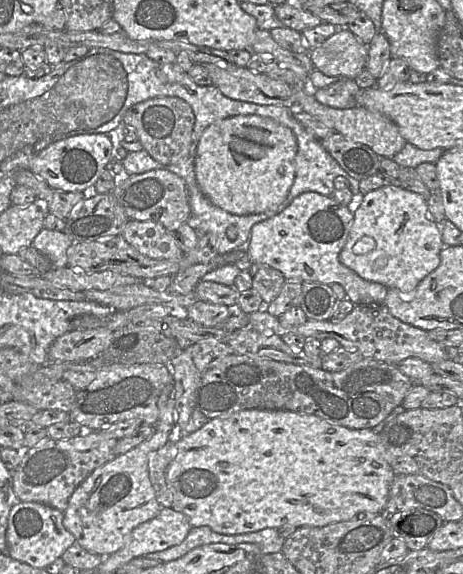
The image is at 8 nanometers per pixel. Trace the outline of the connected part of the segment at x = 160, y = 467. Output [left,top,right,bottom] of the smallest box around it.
[148,440,177,508]

